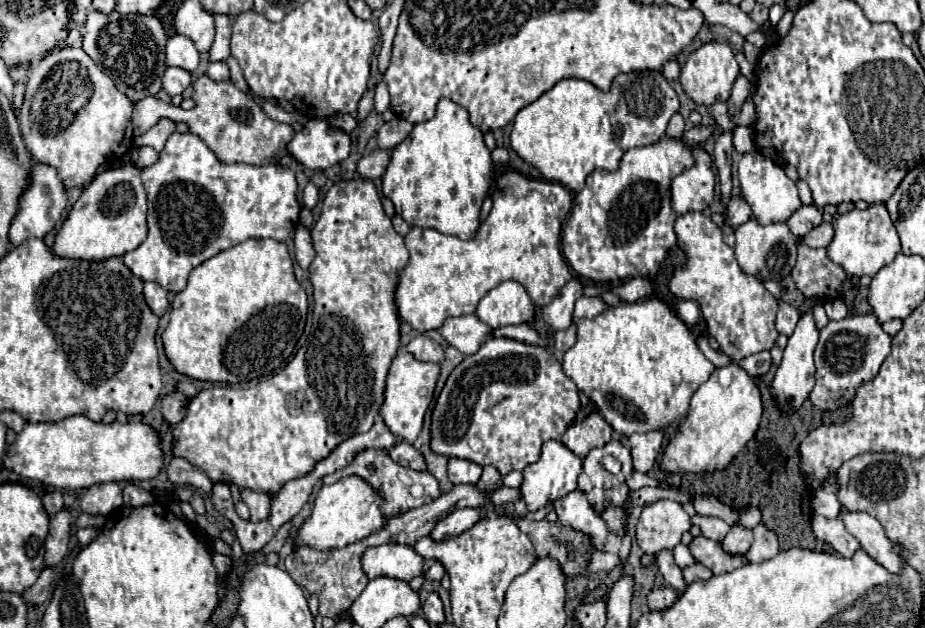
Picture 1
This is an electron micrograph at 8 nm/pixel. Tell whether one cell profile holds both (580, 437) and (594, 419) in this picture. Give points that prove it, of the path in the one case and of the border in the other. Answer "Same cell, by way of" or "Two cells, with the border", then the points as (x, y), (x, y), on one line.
Same cell, by way of (585, 428)

